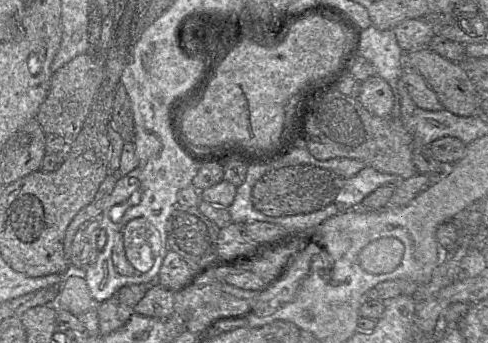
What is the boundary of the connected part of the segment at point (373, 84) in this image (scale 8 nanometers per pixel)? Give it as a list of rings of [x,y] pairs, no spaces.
[[[378,75],[361,83],[361,91],[357,99],[373,115],[379,117],[391,115],[394,95],[390,85]]]

